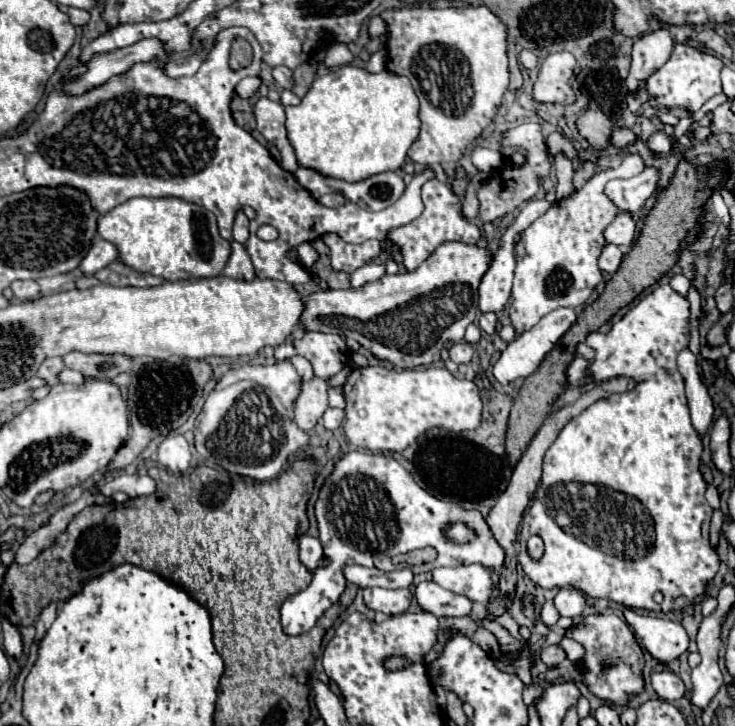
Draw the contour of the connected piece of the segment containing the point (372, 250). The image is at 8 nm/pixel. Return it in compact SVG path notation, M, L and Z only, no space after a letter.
M324 235L324 243L330 249L332 267L336 271L344 271L344 273L354 273L358 267L376 259L382 251L380 241L376 241L376 239L366 241L362 245L350 245L350 243L338 239L338 235Z

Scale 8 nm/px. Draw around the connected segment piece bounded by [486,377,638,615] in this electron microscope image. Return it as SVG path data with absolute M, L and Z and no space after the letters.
M614 377L614 379L610 379L610 381L604 381L604 383L596 385L596 387L590 389L590 391L584 391L572 405L564 405L562 409L550 413L550 415L546 417L546 421L542 423L542 427L538 429L538 433L534 435L534 439L530 441L530 445L528 445L528 449L524 451L524 455L520 457L520 461L516 463L514 473L512 473L512 479L510 479L510 483L508 483L508 489L498 497L498 503L492 507L492 511L490 511L488 519L486 519L486 521L490 523L490 529L494 531L494 537L498 539L498 543L500 543L500 545L504 547L504 551L506 551L506 561L504 561L504 567L502 567L502 571L500 571L500 597L498 597L498 599L492 599L490 605L488 605L490 611L492 611L492 615L504 613L504 611L510 607L512 599L516 597L516 531L518 531L518 525L520 525L520 521L522 521L522 513L524 513L526 505L530 503L530 497L534 495L534 491L536 491L536 487L538 487L538 483L540 483L542 457L544 457L546 449L552 445L552 441L554 441L556 435L560 433L560 429L562 429L572 417L580 415L588 405L592 405L594 401L598 401L598 399L602 399L602 397L614 395L614 393L632 391L636 385L638 385L638 383L636 383L634 379L628 379L628 377Z

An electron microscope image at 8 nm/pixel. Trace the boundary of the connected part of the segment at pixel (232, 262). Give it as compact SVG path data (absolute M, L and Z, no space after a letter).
M232 241L232 253L230 253L228 265L224 267L224 275L232 279L252 279L254 277L252 261L242 243Z

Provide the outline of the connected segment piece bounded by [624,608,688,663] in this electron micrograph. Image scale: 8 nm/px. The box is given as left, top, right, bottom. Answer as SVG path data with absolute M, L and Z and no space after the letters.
M630 608L624 609L624 617L654 659L670 663L688 649L688 635L680 623L660 617L638 615Z

